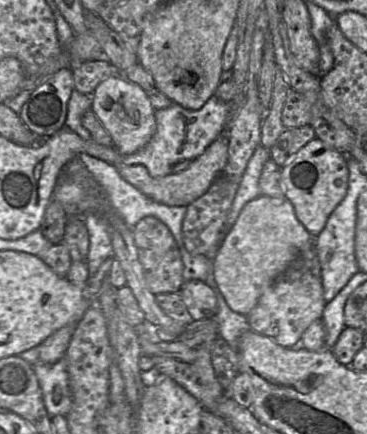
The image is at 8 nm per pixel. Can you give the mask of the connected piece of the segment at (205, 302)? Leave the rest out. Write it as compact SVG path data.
M196 279L184 281L179 293L192 320L211 319L216 316L217 296L205 282Z

